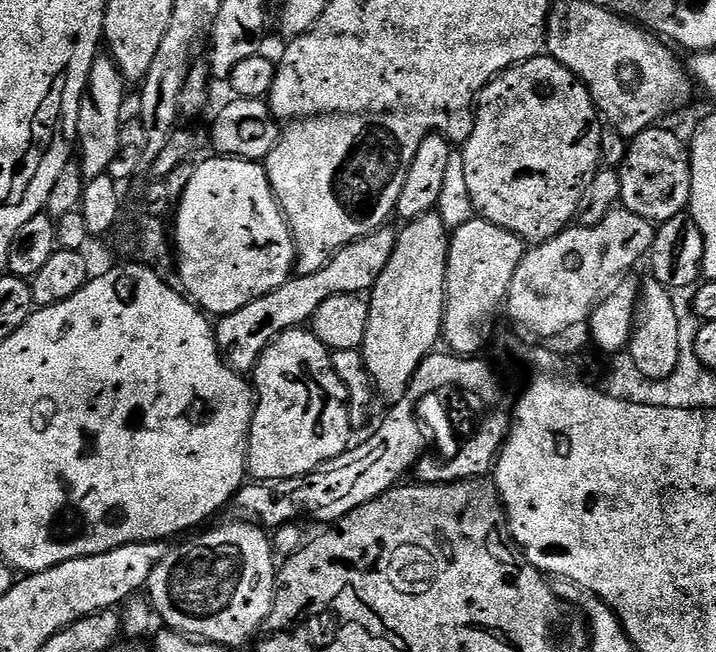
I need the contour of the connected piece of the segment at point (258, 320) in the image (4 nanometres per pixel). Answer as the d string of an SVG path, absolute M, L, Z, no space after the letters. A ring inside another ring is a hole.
M351 242L332 253L330 259L316 272L297 275L272 292L234 310L229 316L219 317L214 328L216 347L220 349L225 361L237 373L248 374L256 365L256 359L264 347L280 332L287 328L299 328L311 321L313 313L328 296L341 294L360 294L371 289L376 282L378 268L374 257L368 253L364 242Z

